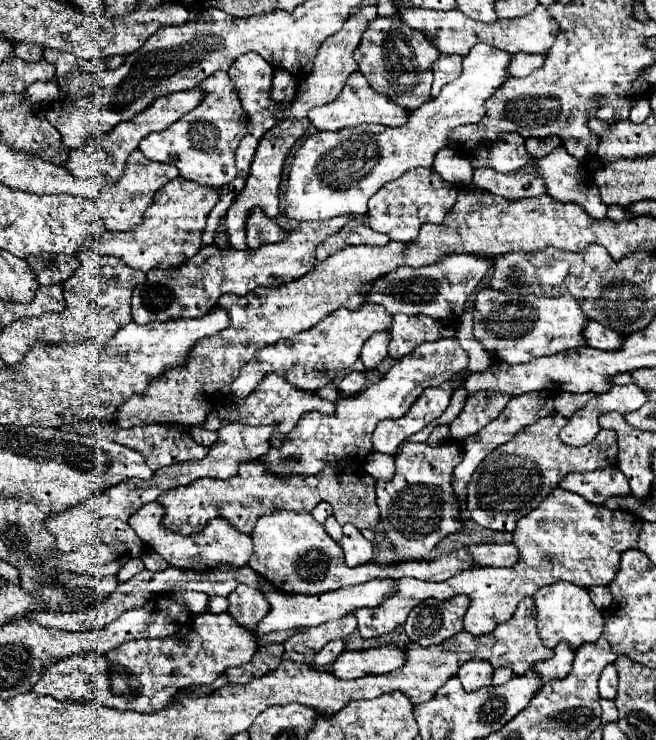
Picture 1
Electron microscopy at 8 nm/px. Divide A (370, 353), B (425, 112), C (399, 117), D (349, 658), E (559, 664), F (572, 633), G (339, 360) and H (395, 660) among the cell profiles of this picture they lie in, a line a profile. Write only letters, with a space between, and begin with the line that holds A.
A
B
C
D H
E
F
G

